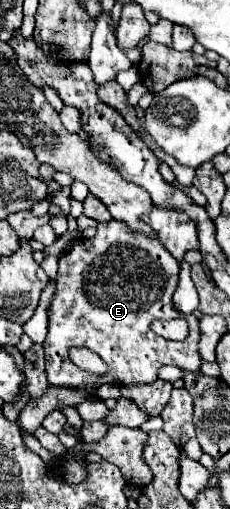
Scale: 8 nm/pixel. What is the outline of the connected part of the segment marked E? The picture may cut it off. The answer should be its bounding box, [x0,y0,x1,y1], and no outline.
[43,219,201,387]

